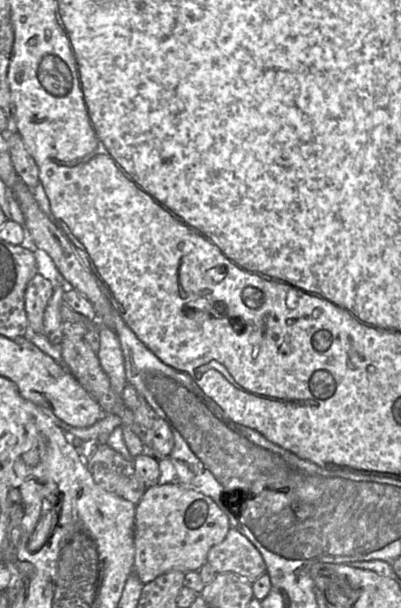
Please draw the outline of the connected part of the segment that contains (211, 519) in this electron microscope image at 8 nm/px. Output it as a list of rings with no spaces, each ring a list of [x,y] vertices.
[[[176,481],[147,487],[135,509],[134,573],[145,585],[168,571],[198,571],[207,562],[209,550],[225,539],[230,528],[227,514],[203,493],[185,488]]]

